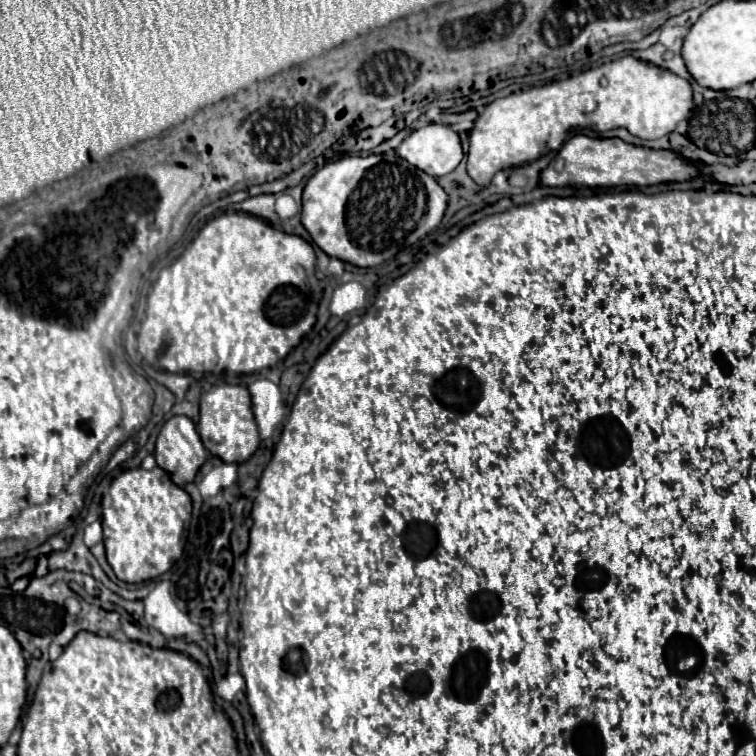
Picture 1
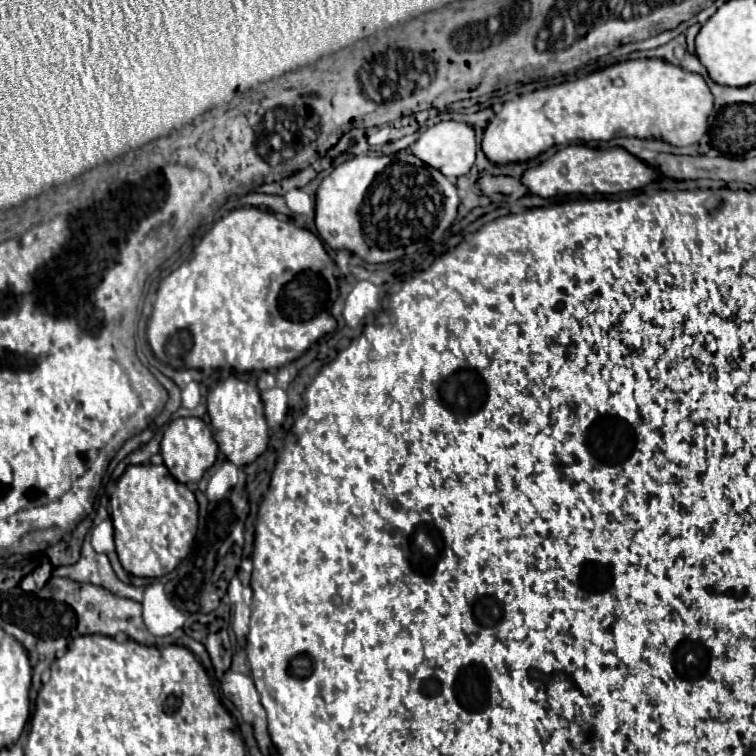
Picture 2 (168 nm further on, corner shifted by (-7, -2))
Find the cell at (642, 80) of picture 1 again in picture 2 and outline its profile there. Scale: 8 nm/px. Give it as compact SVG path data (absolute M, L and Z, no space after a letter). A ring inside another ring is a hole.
M630 59L506 101L484 131L482 151L492 163L516 163L572 141L660 137L682 147L709 132L708 118L714 112L714 97L702 75L664 59Z

